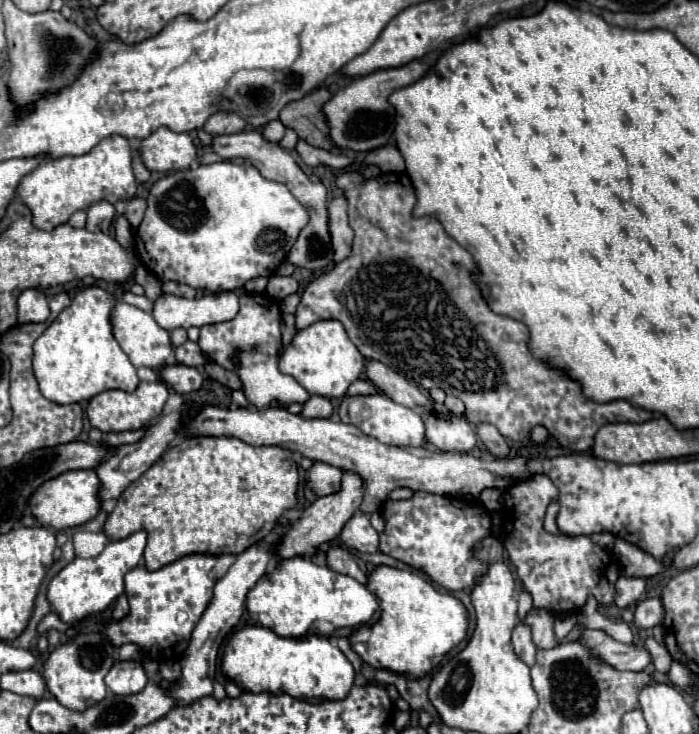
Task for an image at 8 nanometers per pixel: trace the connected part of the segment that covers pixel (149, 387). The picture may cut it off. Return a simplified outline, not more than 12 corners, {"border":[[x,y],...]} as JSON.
{"border":[[141,381],[113,389],[87,405],[103,433],[135,431],[161,415],[165,383]]}

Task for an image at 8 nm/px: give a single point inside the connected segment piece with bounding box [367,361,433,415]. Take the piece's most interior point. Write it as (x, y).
(395, 386)

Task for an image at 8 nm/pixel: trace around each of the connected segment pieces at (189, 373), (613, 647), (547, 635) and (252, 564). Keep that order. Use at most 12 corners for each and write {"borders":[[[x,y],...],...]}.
{"borders":[[[167,365],[161,377],[181,395],[203,385],[197,369]],[[585,629],[591,653],[621,671],[653,663],[645,647],[619,643],[603,631]],[[531,609],[533,641],[539,649],[557,645],[553,633],[553,615],[549,611]],[[271,545],[239,553],[217,581],[171,689],[179,705],[213,693],[219,647],[247,593],[271,567]]]}

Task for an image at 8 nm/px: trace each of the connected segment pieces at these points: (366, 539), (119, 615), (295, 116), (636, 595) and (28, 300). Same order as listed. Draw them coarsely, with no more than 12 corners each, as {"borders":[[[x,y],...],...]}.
{"borders":[[[355,513],[341,539],[355,551],[377,553],[379,533]],[[121,595],[113,607],[113,619],[129,615],[127,597]],[[317,89],[287,103],[279,119],[309,145],[331,151],[321,105],[331,99]],[[619,575],[617,607],[635,605],[645,593],[645,579]],[[39,289],[19,295],[19,323],[45,323],[47,297]]]}

